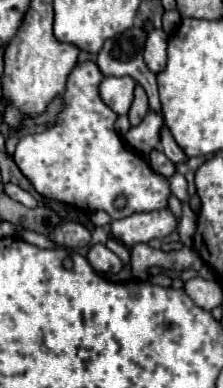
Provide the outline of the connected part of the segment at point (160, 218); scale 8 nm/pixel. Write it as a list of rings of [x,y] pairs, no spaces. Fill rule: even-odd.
[[[170,209],[134,213],[130,217],[112,221],[112,235],[116,241],[132,247],[136,243],[148,243],[150,239],[164,239],[176,229],[176,217]]]

